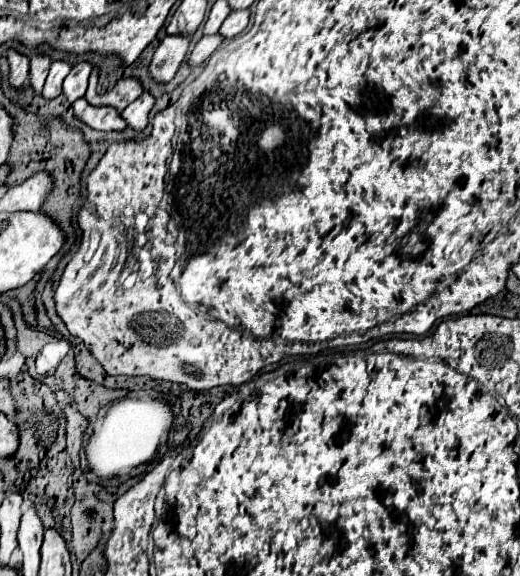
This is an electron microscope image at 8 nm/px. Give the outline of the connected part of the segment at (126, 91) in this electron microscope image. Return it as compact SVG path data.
M93 69L85 99L91 105L97 105L97 107L103 107L103 105L115 107L119 113L143 93L143 87L141 87L141 83L137 79L121 79L117 85L113 85L105 93L97 93L97 81L99 81L99 71Z

